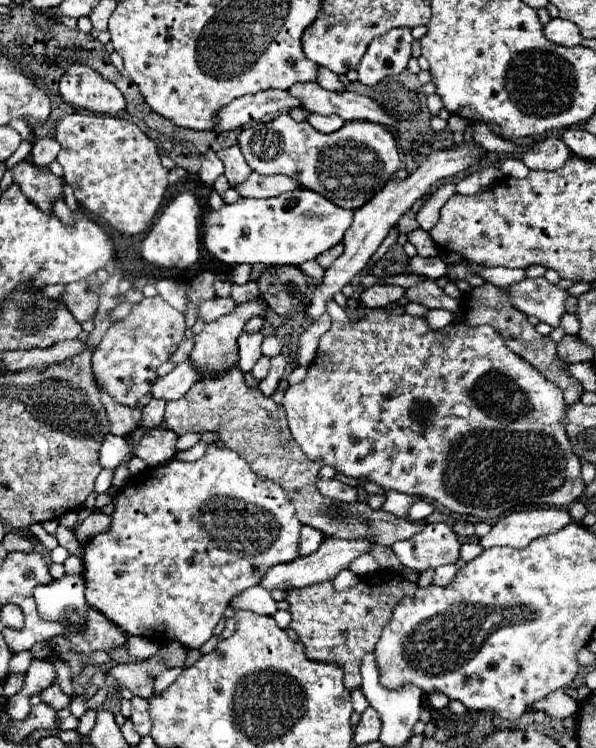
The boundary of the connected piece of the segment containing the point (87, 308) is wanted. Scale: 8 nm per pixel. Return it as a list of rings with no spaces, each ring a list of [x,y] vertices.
[[[83,281],[67,285],[67,291],[61,295],[61,299],[79,323],[93,319],[97,307],[99,307],[97,289],[87,289],[87,285]]]

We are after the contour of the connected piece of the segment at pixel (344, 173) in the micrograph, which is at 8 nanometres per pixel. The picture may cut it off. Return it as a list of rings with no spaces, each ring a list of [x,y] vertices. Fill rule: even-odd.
[[[275,117],[239,133],[239,147],[247,165],[259,175],[287,175],[343,209],[359,209],[395,175],[401,165],[397,141],[385,125],[371,121],[345,123],[335,133],[319,133],[307,121]]]

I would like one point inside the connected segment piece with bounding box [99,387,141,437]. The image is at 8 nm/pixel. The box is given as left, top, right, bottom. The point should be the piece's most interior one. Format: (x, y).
(123, 420)

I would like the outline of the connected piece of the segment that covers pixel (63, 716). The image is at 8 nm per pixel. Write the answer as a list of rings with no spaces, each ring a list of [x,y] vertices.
[[[61,709],[61,713],[57,713],[57,725],[59,725],[59,729],[63,729],[63,731],[65,731],[65,729],[77,729],[79,719],[75,719],[69,709]]]

